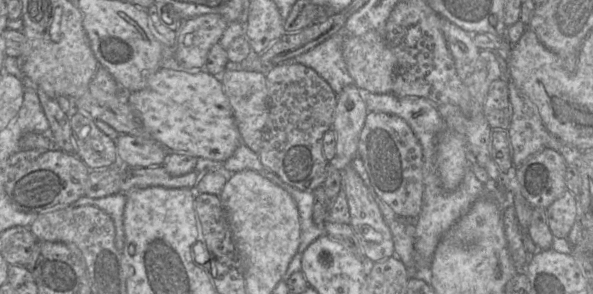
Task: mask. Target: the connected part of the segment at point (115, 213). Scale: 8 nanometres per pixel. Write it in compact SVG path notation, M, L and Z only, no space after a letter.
M120 192L103 198L81 197L69 207L94 206L106 212L115 225L115 246L122 251L125 246L123 214L126 205L126 194Z

